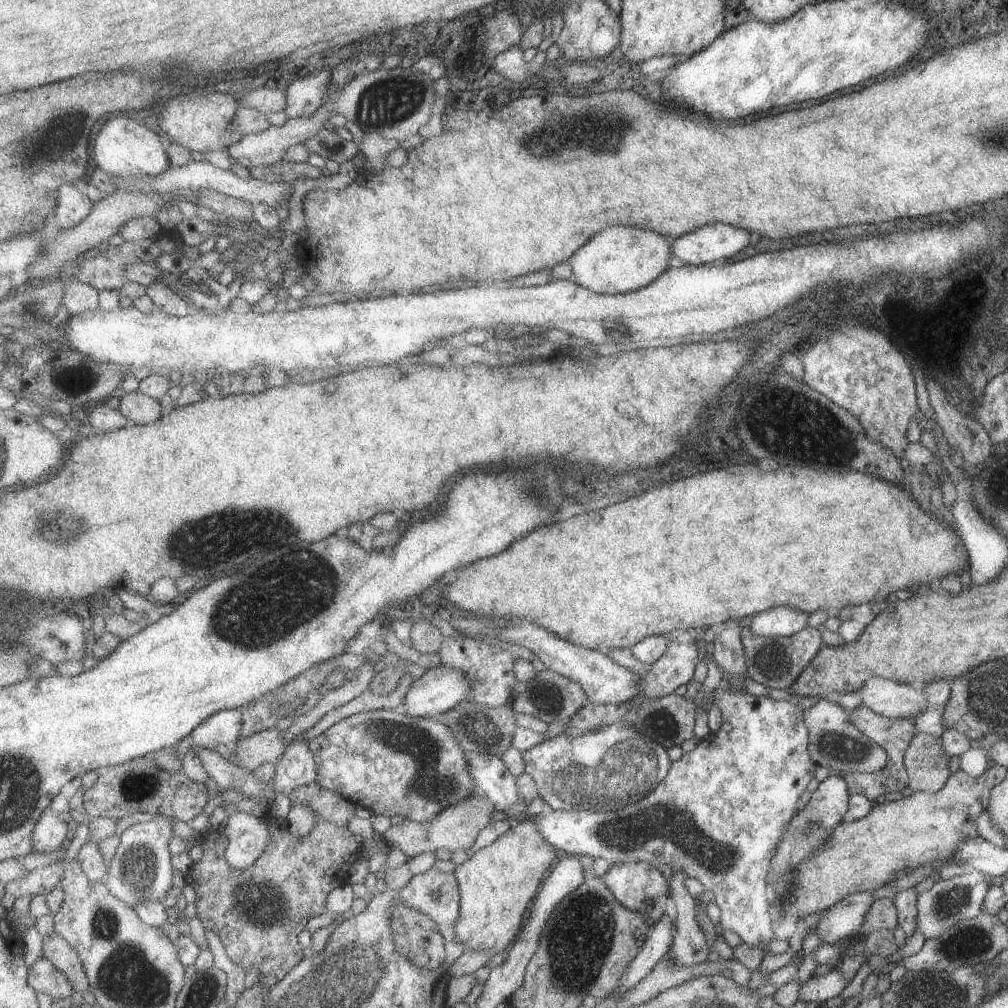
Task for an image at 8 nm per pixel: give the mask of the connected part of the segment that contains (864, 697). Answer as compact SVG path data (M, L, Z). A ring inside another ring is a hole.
M873 677L856 691L861 706L890 719L915 719L925 711L925 693L905 683Z

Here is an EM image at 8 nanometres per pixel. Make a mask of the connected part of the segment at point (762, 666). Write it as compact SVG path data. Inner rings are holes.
M809 625L786 637L759 636L750 633L749 627L741 627L740 641L746 662L747 676L767 688L777 689L789 688L796 676L809 664L809 661L823 645L821 631L809 627Z

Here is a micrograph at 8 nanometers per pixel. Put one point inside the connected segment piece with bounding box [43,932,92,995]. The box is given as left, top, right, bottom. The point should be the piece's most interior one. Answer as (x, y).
(60, 952)

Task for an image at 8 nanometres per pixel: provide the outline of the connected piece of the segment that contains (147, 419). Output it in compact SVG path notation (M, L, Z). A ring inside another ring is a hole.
M140 390L125 393L120 399L120 411L133 424L146 425L163 416L163 409L156 398L147 396Z

